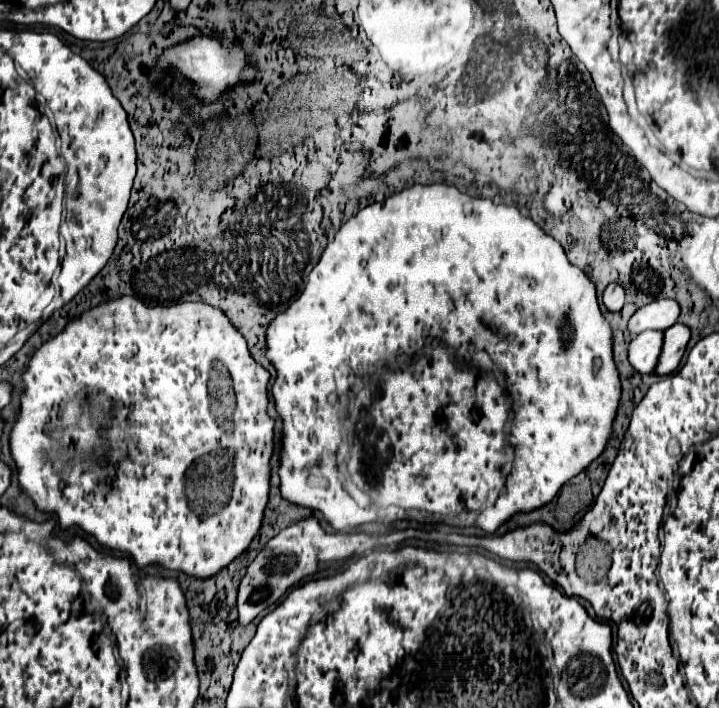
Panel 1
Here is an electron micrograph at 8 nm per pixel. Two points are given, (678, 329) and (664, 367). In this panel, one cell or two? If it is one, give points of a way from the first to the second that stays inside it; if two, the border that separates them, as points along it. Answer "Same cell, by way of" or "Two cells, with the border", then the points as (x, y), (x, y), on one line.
Same cell, by way of (672, 348)

